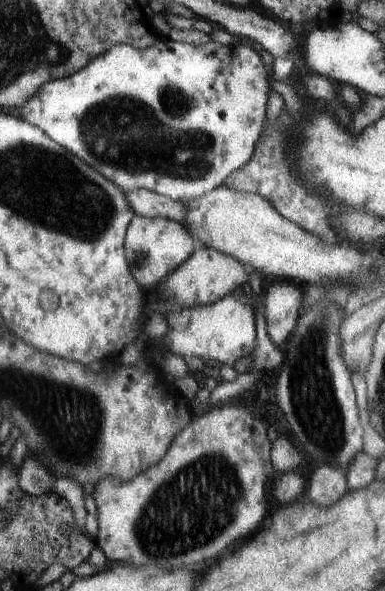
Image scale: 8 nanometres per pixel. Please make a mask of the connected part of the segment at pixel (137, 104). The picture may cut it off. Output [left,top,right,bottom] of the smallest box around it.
[20,36,272,202]

